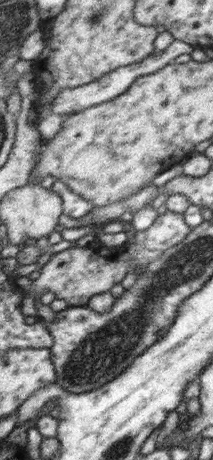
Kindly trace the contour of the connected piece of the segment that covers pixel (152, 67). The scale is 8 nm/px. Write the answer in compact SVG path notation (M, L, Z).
M173 39L172 42L157 55L147 56L139 62L116 68L107 74L100 76L99 79L92 80L89 84L77 88L60 90L60 93L54 98L54 102L51 102L49 112L54 112L55 114L65 117L69 114L72 115L73 113L85 110L90 106L107 102L108 100L116 98L116 96L119 96L122 92L125 92L140 76L145 76L156 70L162 69L166 64L173 62L173 59L176 56L179 56L179 54L189 54L192 50L193 47L191 45Z

